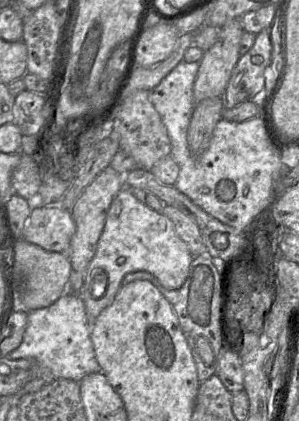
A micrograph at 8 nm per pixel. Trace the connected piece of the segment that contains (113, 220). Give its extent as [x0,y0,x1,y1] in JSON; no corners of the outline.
[77,187,194,338]

